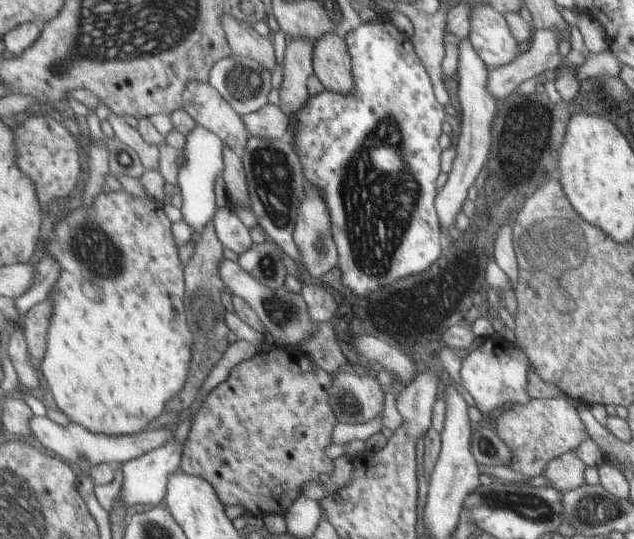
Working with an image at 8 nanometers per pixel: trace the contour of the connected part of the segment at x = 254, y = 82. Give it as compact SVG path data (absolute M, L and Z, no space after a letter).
M232 54L230 57L216 61L208 77L208 84L218 91L220 97L230 105L234 113L242 117L267 104L266 97L271 90L270 78L271 73L268 73L268 69L260 67L259 63Z

